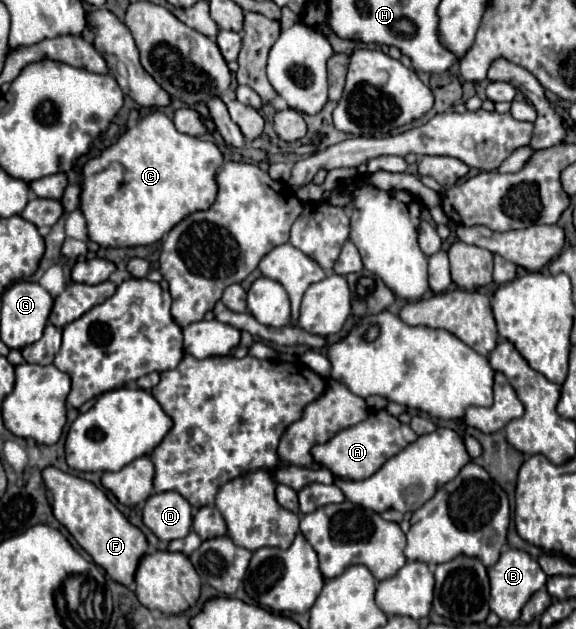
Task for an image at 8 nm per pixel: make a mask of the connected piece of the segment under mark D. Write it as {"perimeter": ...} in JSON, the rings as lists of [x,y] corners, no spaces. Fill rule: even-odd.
{"perimeter":[[[178,492],[152,494],[142,510],[144,524],[164,542],[188,536],[192,528],[192,506]]]}

